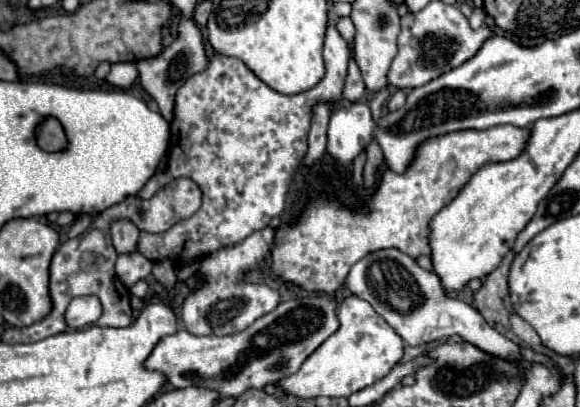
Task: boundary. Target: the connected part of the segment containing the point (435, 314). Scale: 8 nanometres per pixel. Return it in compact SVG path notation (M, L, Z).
M380 249L354 263L346 277L346 285L356 297L368 301L372 309L382 315L392 329L396 329L406 345L414 347L442 337L460 335L464 341L484 349L486 353L520 361L520 349L516 343L494 331L474 307L450 297L434 271L422 269L416 259L398 249Z

